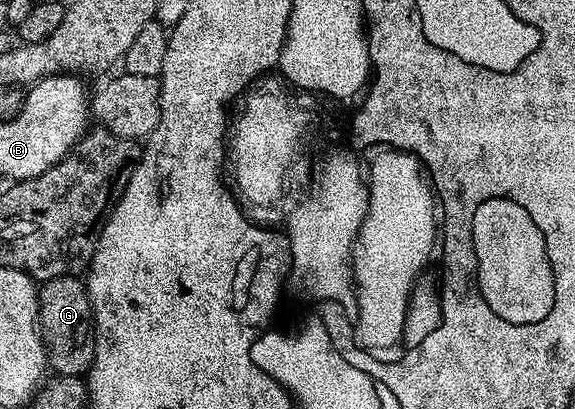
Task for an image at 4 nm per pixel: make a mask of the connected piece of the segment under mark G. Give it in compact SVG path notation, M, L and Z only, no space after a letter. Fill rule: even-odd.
M80 276L56 277L40 286L39 324L52 372L62 377L88 374L95 355L93 308L86 282Z

